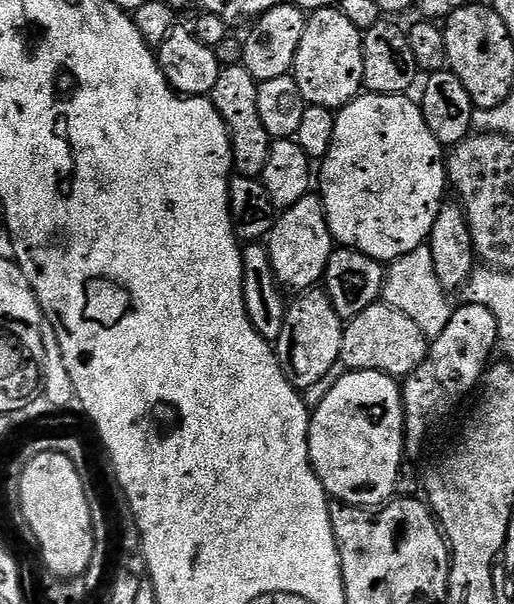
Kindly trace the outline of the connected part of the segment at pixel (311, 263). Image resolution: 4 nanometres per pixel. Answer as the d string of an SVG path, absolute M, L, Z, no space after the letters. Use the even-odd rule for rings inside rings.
M311 194L300 198L296 206L285 209L275 219L268 237L268 249L275 278L283 289L291 288L294 294L309 292L323 283L328 258L333 254L336 241L326 221L321 199Z

